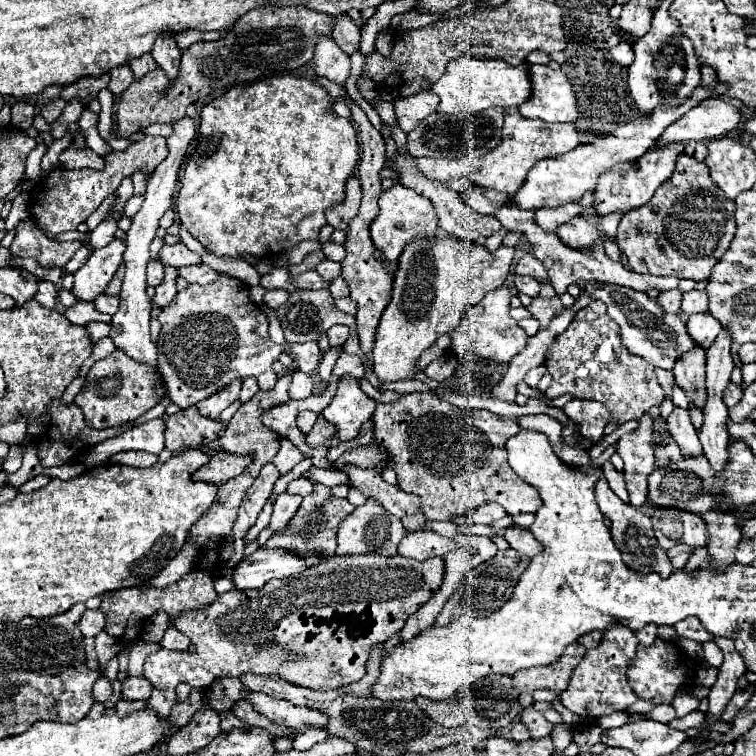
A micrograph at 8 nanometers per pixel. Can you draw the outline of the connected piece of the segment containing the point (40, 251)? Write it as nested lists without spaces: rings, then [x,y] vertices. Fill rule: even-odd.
[[[20,221],[16,227],[16,237],[10,247],[14,247],[12,253],[18,253],[18,257],[32,257],[44,267],[46,265],[64,267],[72,259],[72,255],[82,247],[82,241],[72,243],[50,241],[30,221]]]

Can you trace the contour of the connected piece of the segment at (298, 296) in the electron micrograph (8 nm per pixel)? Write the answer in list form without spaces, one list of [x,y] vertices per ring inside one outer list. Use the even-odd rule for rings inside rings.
[[[296,289],[296,291],[290,293],[288,301],[278,309],[276,315],[278,315],[280,325],[282,325],[282,329],[284,329],[286,341],[290,341],[290,343],[318,341],[320,335],[326,333],[326,331],[328,331],[332,325],[336,325],[336,323],[352,323],[352,331],[356,329],[356,321],[334,307],[334,299],[330,297],[328,289],[320,289],[320,291]]]

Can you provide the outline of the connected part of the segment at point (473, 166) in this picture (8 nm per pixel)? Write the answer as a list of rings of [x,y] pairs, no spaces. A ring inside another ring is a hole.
[[[516,107],[504,109],[504,129],[502,129],[502,145],[484,157],[464,157],[464,159],[432,159],[432,157],[416,157],[416,167],[420,173],[432,181],[450,181],[458,177],[466,177],[476,185],[484,185],[488,189],[504,191],[514,195],[526,181],[528,171],[546,157],[564,155],[580,145],[578,131],[574,123],[546,123],[542,119],[526,119],[518,113]]]

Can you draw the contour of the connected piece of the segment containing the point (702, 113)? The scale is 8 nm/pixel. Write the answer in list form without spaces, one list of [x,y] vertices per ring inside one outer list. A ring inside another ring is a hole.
[[[708,97],[692,107],[678,121],[668,125],[658,139],[658,145],[664,147],[674,141],[710,141],[738,129],[740,121],[740,109],[732,107],[720,97]]]

